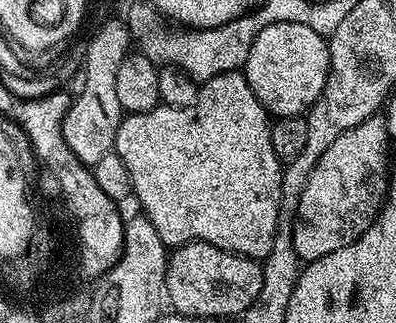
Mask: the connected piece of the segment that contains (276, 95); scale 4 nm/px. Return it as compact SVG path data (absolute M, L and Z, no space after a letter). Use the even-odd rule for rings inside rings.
M270 24L270 28L258 32L258 40L254 40L250 56L246 56L242 73L269 115L294 118L307 115L308 107L324 93L329 68L328 38L325 35L314 32L314 28L306 24Z

